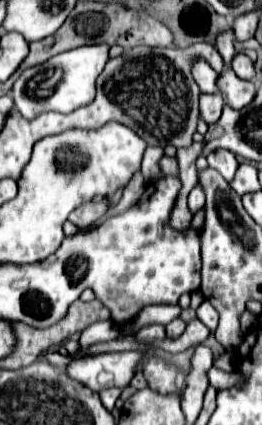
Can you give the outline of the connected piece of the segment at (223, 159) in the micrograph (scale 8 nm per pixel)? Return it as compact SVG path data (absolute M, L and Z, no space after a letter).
M216 149L212 151L208 157L208 167L216 169L226 181L230 181L238 169L238 161L236 161L236 155L232 155L230 151L226 149Z

